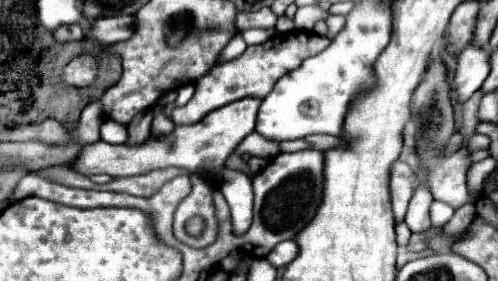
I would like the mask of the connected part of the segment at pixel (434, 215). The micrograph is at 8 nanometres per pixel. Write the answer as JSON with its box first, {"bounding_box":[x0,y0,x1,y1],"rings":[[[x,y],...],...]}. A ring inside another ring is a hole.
{"bounding_box":[431,201,453,229],"rings":[[[433,201],[433,205],[431,205],[431,225],[437,229],[437,227],[443,227],[451,217],[453,217],[453,209],[449,207],[449,205],[445,205],[445,203],[437,203],[437,201]]]}

